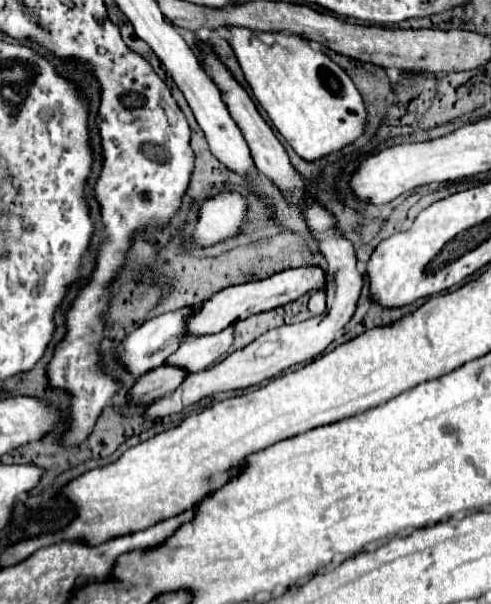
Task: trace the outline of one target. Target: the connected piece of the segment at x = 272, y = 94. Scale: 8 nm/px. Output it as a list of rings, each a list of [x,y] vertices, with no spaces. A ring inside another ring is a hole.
[[[239,27],[229,31],[231,47],[259,105],[301,159],[313,163],[345,149],[365,133],[369,121],[363,99],[347,73],[325,53],[311,49],[299,35],[255,33]]]

